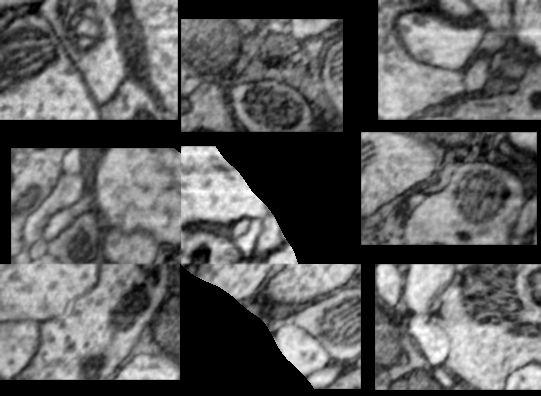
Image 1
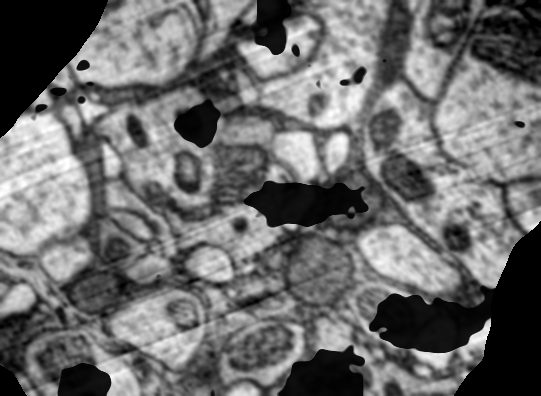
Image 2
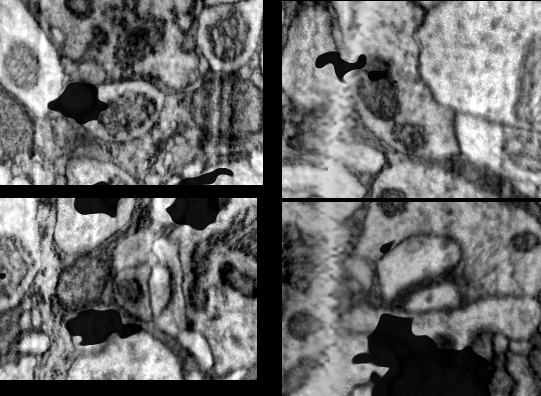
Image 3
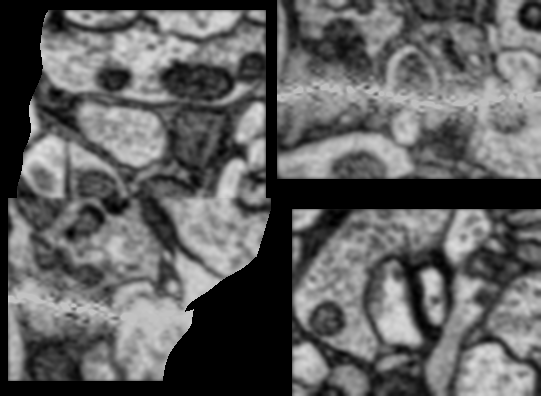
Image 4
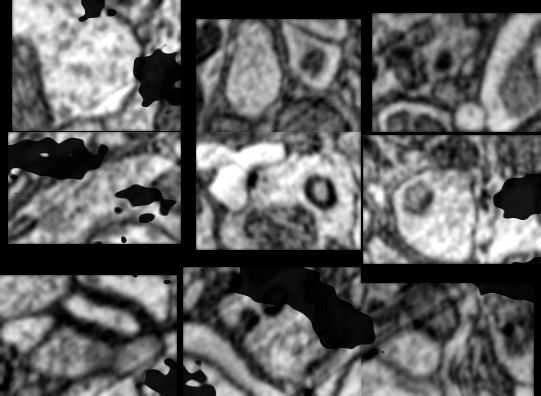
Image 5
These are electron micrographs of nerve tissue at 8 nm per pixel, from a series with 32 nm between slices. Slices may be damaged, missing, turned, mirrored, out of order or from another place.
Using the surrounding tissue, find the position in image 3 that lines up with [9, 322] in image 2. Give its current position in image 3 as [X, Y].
[2, 333]

